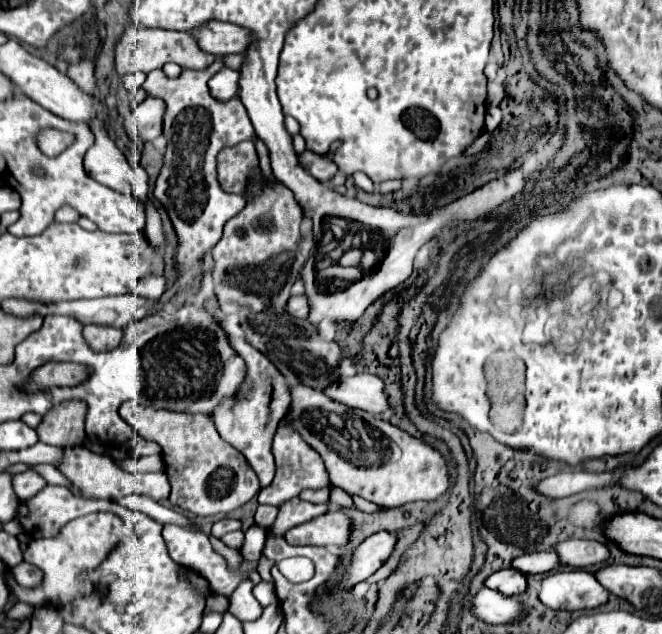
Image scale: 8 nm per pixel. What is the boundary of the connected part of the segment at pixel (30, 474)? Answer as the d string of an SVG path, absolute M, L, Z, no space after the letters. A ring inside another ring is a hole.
M24 471L24 473L18 473L12 477L12 487L14 487L14 493L20 501L34 497L44 485L46 485L46 481L34 471Z

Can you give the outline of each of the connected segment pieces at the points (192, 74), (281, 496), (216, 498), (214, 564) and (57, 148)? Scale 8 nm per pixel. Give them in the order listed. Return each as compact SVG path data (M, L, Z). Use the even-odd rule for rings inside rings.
M214 61L212 67L202 71L184 69L176 79L168 79L164 71L156 71L150 73L142 85L146 97L156 97L166 103L162 135L168 139L168 145L152 195L164 205L178 237L174 261L176 275L184 279L180 287L190 285L206 271L208 255L220 241L224 223L246 205L242 195L224 193L216 181L216 155L220 149L234 145L234 137L238 141L256 137L248 113L238 97L220 103L208 91L208 79L222 67L222 61Z
M282 423L276 431L272 451L276 459L276 477L270 487L258 493L259 504L282 505L284 501L298 497L298 493L304 489L322 489L330 483L328 473L324 473L324 463L320 461L320 455L314 449L308 449L308 445L304 445L304 441L300 441L300 437L296 437L296 433L292 433L286 423Z
M128 401L120 407L120 417L130 423L140 437L160 445L164 471L168 473L168 481L172 487L170 503L174 507L180 507L194 515L218 515L244 505L260 491L254 469L238 449L218 437L210 415L192 415L142 405L136 407L132 405L132 401ZM214 471L216 487L212 483Z
M164 525L162 529L162 536L166 541L166 547L168 547L168 553L170 557L188 567L188 569L196 569L200 571L200 575L204 575L204 579L210 583L210 591L212 593L218 593L218 595L232 595L232 591L236 589L236 585L240 583L240 579L246 579L248 577L248 569L254 567L256 569L256 563L254 565L248 565L248 563L242 563L238 571L228 571L226 567L226 561L222 555L218 555L212 545L210 545L210 539L200 531L200 529L194 529L194 527L182 527L182 525Z
M42 129L36 135L36 145L38 149L48 155L48 157L56 157L60 155L64 149L68 149L74 143L74 135L66 133L66 131L58 131L58 129Z

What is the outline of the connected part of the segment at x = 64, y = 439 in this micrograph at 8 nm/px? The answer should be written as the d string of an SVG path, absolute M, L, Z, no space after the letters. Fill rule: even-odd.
M64 401L50 409L40 425L36 427L38 439L48 445L56 447L70 447L80 445L86 437L84 431L84 417L86 417L86 403L84 401Z

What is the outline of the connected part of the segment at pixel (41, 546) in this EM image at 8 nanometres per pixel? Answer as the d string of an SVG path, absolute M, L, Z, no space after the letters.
M92 513L92 515L78 517L78 519L70 521L68 525L64 525L56 537L30 541L30 545L24 553L24 561L36 565L44 573L42 583L34 589L26 589L26 587L20 587L10 573L6 573L8 589L14 597L18 597L20 601L26 601L34 607L40 603L46 603L52 607L62 607L68 601L72 601L78 595L78 591L90 593L94 589L90 583L78 581L78 571L94 569L94 565L98 565L102 559L106 559L106 555L122 541L122 537L124 537L122 519L114 513Z

